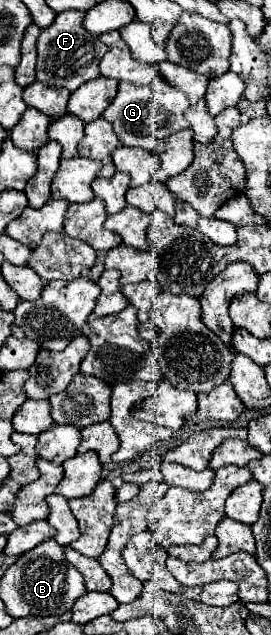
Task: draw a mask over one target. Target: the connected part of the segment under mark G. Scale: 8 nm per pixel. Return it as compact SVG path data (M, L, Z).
M161 76L153 80L149 86L133 86L129 82L119 82L117 96L113 98L111 106L105 108L103 118L113 124L115 134L125 146L141 146L141 138L167 138L173 132L179 132L183 128L189 128L189 122L185 122L185 110L189 108L189 100L185 98L185 92L169 86Z

